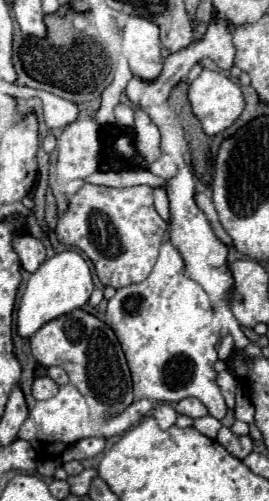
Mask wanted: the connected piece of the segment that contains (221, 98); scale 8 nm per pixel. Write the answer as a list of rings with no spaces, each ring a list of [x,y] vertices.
[[[204,70],[188,90],[188,98],[196,118],[208,136],[230,128],[244,110],[244,96],[240,84],[232,78]]]

